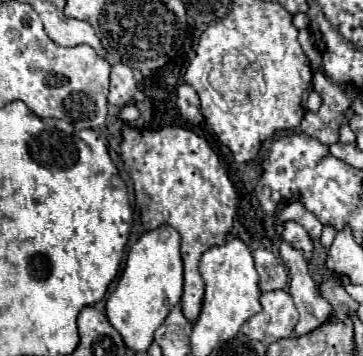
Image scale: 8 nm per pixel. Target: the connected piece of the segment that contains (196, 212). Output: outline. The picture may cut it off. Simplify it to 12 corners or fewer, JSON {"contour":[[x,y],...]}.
{"contour":[[123,126],[121,158],[145,230],[181,234],[181,310],[193,324],[197,264],[225,242],[237,192],[187,128]]}

